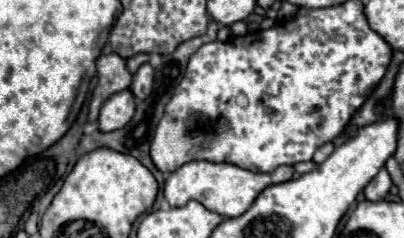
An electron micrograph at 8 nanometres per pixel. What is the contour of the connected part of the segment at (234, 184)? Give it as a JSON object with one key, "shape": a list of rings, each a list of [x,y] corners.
{"shape":[[[189,161],[185,165],[181,165],[177,171],[173,171],[167,179],[165,179],[165,199],[169,201],[171,207],[181,207],[187,201],[195,199],[201,205],[205,205],[207,209],[219,213],[221,217],[239,217],[243,215],[251,203],[255,201],[255,197],[269,185],[275,183],[283,183],[289,181],[293,177],[293,167],[283,165],[277,167],[271,173],[253,173],[247,169],[241,169],[237,165],[231,163],[211,163],[211,161]]]}

